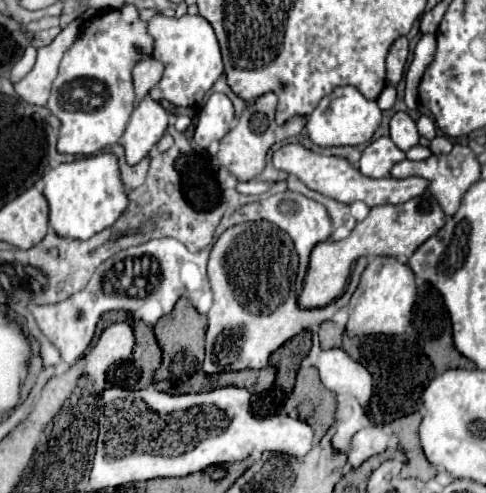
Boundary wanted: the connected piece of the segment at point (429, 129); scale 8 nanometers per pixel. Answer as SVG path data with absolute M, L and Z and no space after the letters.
M421 115L421 117L419 117L419 121L417 121L417 129L419 129L419 133L421 133L423 137L427 137L427 139L433 139L433 137L437 135L437 129L435 129L433 119L427 117L427 115Z

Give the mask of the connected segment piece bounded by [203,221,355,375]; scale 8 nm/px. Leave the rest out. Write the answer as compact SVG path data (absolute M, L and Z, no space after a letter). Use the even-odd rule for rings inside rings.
M247 221L229 227L223 231L223 235L215 241L209 255L209 281L213 289L213 307L207 313L209 327L207 327L207 345L205 345L205 361L203 371L205 373L221 373L221 371L241 371L241 369L263 369L271 357L273 351L277 351L281 345L285 345L291 337L297 333L311 329L313 325L319 327L323 321L331 319L341 307L345 307L355 291L355 285L349 285L347 291L335 299L333 303L317 309L301 309L297 303L297 269L299 259L297 251L293 247L293 239L289 239L287 231L281 231L279 227L273 227L269 221Z

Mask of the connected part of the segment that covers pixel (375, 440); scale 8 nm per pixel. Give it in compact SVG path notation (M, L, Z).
M363 427L351 439L349 449L349 465L359 467L365 459L383 453L391 443L391 435L381 427Z

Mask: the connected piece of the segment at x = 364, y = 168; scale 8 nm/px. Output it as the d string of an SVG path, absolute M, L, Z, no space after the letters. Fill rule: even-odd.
M379 137L363 151L359 169L367 177L387 177L393 165L403 159L405 153L391 141L391 137Z

